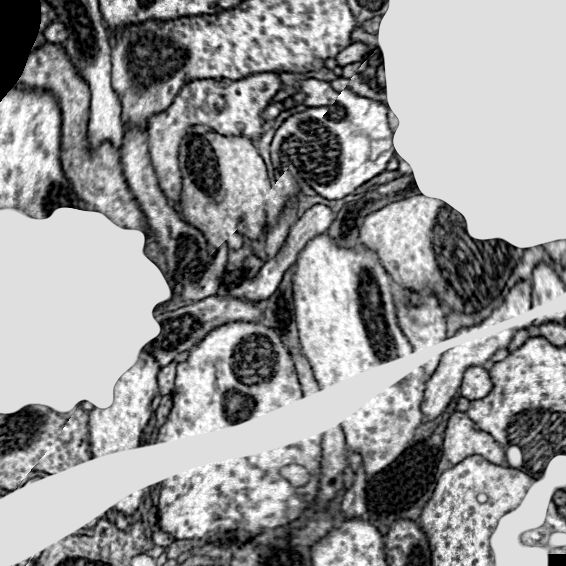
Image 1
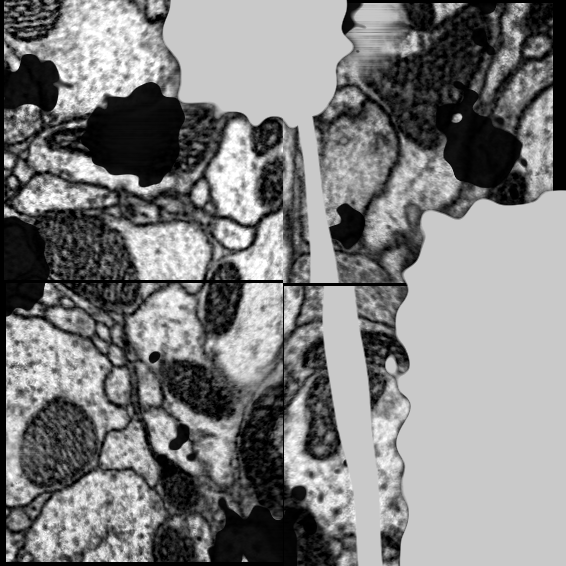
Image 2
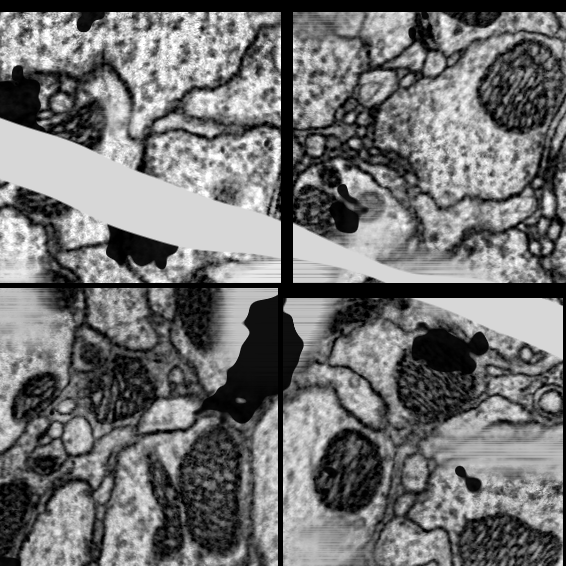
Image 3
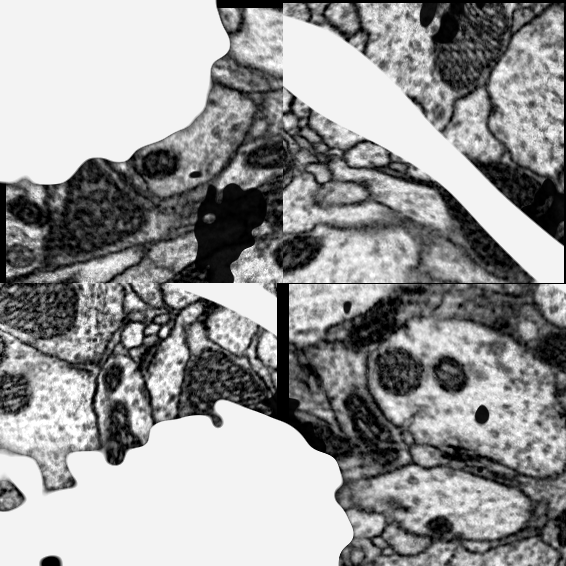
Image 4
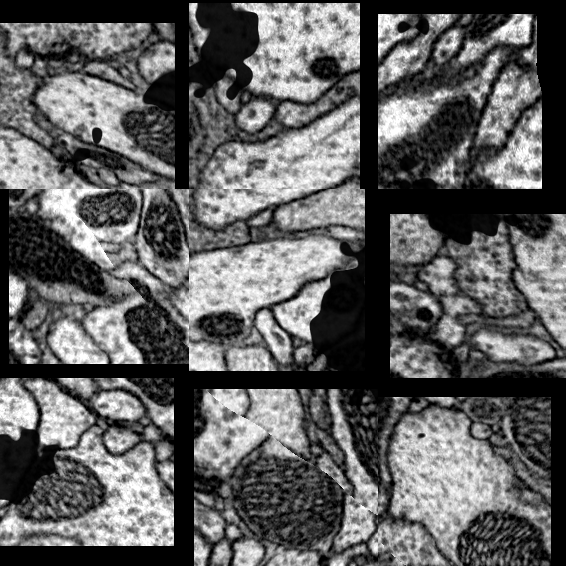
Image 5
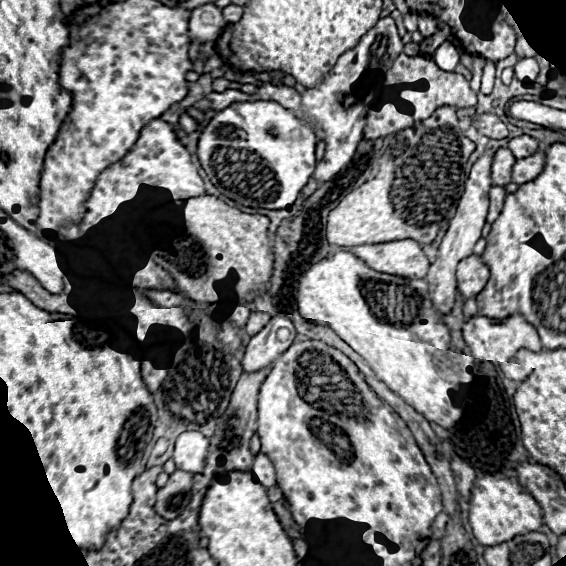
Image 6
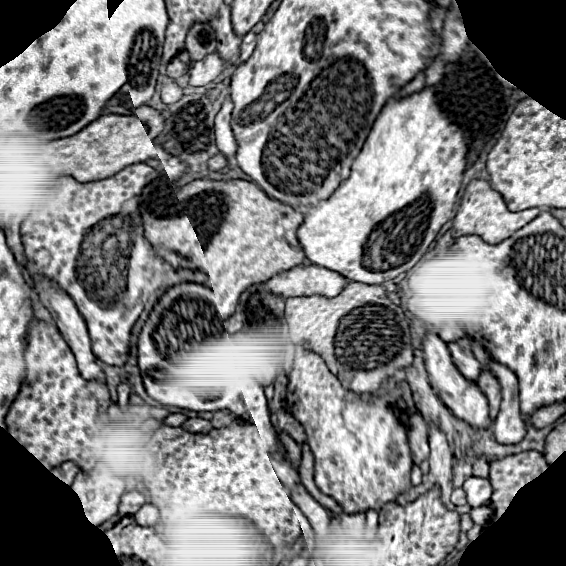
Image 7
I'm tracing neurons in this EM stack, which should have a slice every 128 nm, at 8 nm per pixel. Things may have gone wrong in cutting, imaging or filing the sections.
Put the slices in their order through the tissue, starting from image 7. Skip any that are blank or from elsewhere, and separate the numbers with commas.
7, 3, 6, 1, 4, 2, 5

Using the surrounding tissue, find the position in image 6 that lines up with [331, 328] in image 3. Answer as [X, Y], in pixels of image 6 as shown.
[314, 223]

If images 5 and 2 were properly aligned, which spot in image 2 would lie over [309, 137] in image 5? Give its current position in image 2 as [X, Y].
[436, 195]

